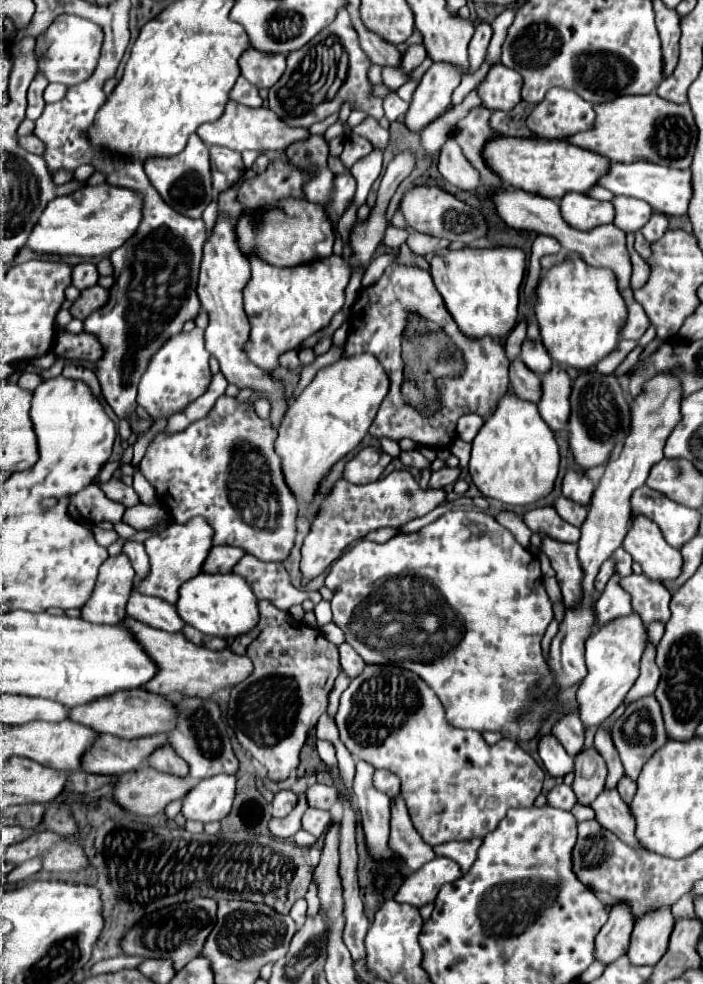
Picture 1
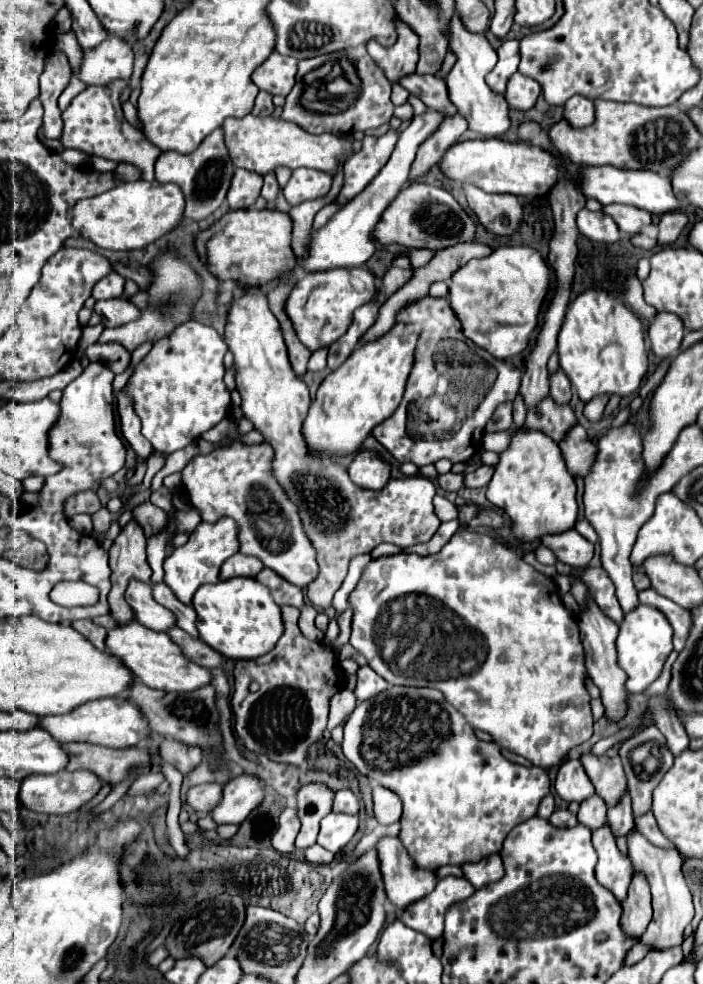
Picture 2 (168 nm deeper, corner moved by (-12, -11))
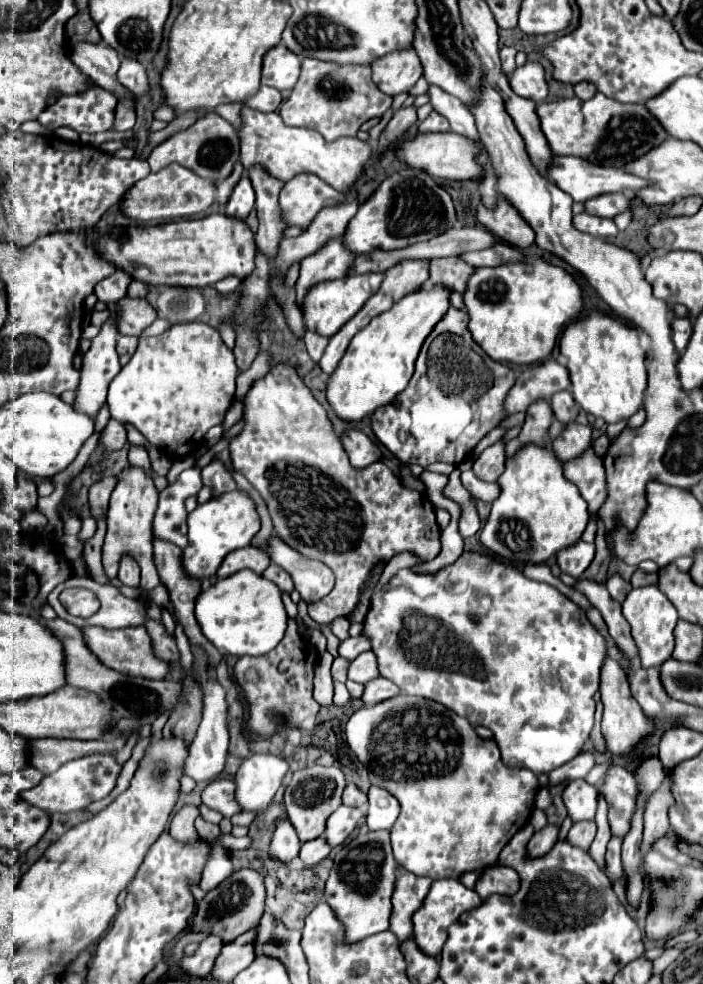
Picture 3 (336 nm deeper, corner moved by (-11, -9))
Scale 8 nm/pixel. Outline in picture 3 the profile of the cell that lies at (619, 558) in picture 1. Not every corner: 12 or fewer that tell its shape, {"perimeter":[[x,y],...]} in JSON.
{"perimeter":[[643,570],[631,576],[633,588],[657,584],[657,574]]}

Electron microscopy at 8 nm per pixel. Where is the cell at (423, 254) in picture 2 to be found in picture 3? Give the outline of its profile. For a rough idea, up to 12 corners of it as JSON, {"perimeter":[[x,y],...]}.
{"perimeter":[[459,258],[429,262],[429,280],[463,292],[473,268]]}

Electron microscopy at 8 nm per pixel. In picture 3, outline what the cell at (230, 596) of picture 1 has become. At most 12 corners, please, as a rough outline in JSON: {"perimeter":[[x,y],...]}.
{"perimeter":[[251,570],[203,588],[195,618],[219,652],[281,642],[281,590]]}

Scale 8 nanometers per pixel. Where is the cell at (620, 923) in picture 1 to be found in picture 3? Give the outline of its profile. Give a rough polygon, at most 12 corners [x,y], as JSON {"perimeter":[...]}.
{"perimeter":[[669,778],[645,808],[645,832],[639,846],[645,858],[667,836],[667,810],[673,804]]}

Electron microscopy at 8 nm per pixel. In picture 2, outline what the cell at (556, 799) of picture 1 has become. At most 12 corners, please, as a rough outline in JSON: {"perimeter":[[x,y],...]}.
{"perimeter":[[556,810],[548,818],[556,828],[572,828],[578,824],[568,810]]}

